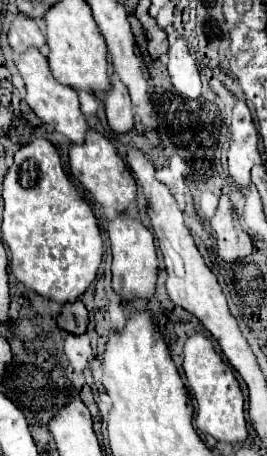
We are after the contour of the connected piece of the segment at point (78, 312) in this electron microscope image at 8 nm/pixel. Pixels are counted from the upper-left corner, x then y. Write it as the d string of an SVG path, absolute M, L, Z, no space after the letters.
M73 302L73 304L63 304L63 310L57 318L57 324L61 330L71 332L71 334L83 334L89 324L87 308L83 302Z

